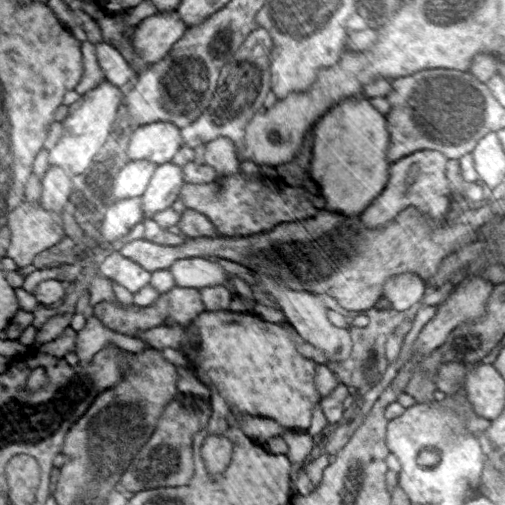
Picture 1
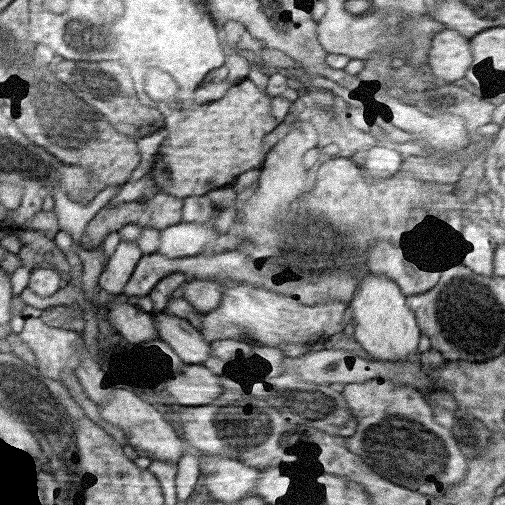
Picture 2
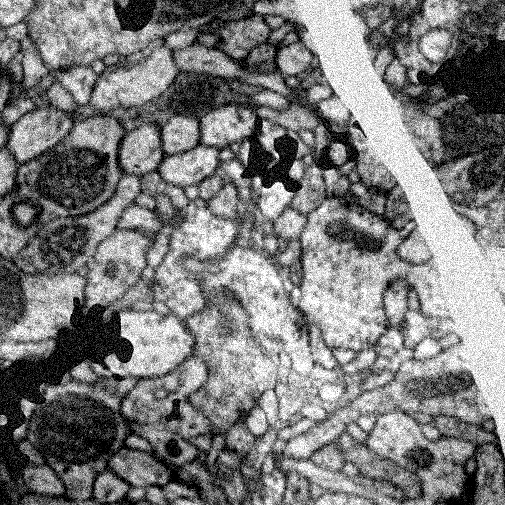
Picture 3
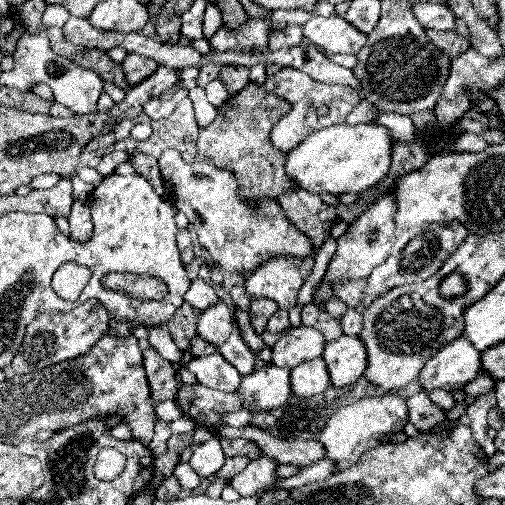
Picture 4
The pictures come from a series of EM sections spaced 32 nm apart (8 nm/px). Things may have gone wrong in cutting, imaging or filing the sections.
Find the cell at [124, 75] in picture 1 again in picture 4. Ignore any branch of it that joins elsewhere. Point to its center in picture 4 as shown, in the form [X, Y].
[442, 398]

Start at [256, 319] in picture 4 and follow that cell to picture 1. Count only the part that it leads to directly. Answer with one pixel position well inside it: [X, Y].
[195, 224]

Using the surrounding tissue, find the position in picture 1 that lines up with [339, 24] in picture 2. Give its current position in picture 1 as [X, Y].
[407, 445]

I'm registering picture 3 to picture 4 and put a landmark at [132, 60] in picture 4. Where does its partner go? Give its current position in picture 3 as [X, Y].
[334, 462]

